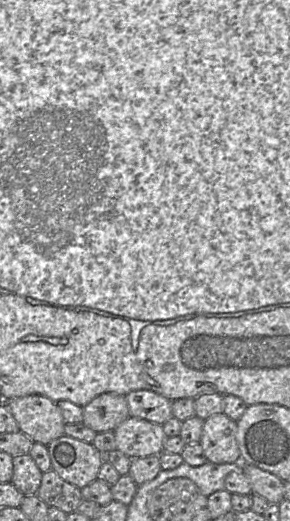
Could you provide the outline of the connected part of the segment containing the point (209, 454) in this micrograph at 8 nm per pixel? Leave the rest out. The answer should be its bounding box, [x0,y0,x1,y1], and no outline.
[199,413,241,463]

